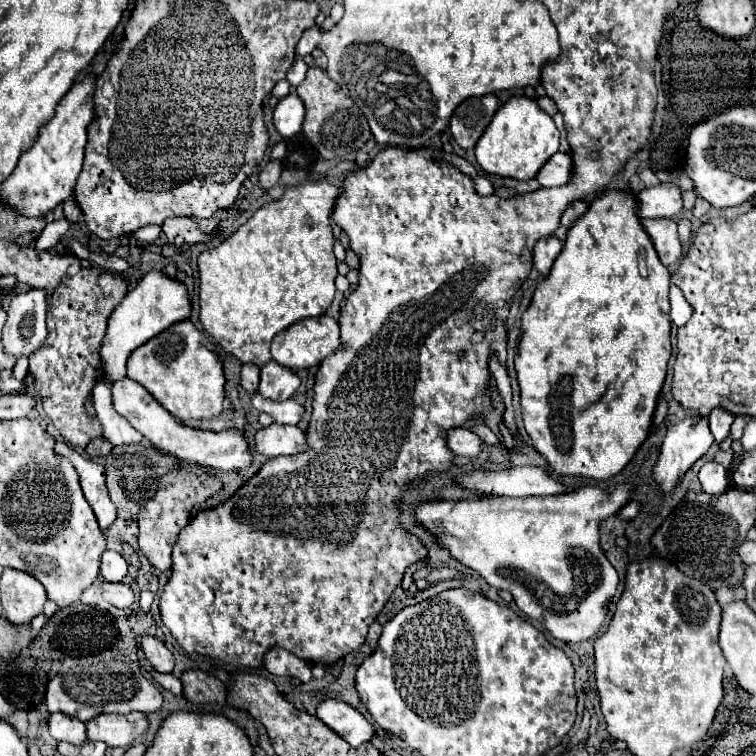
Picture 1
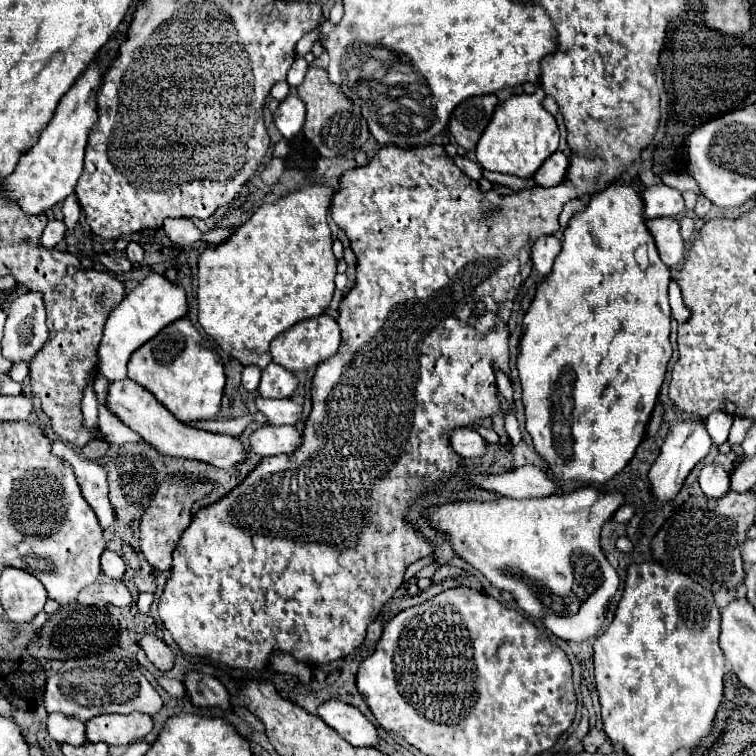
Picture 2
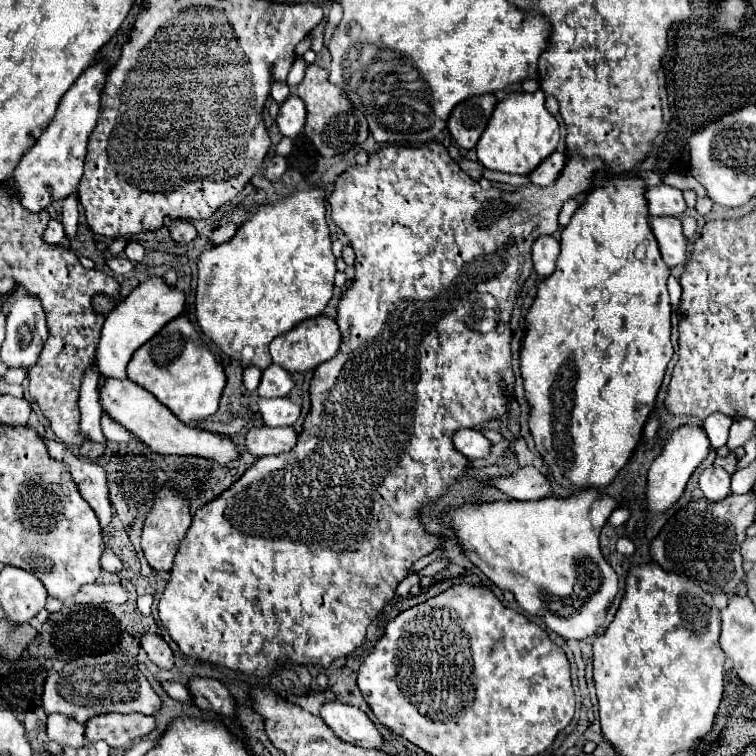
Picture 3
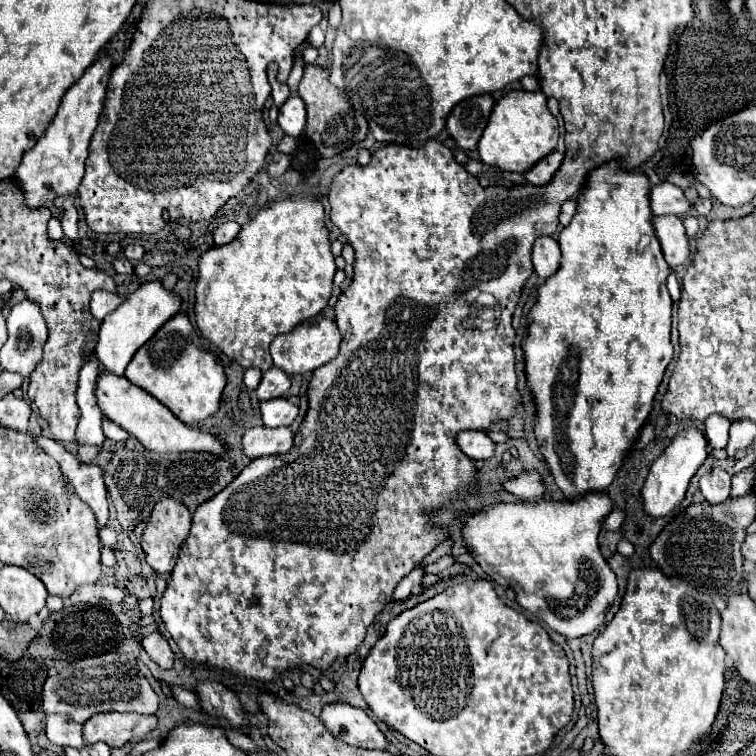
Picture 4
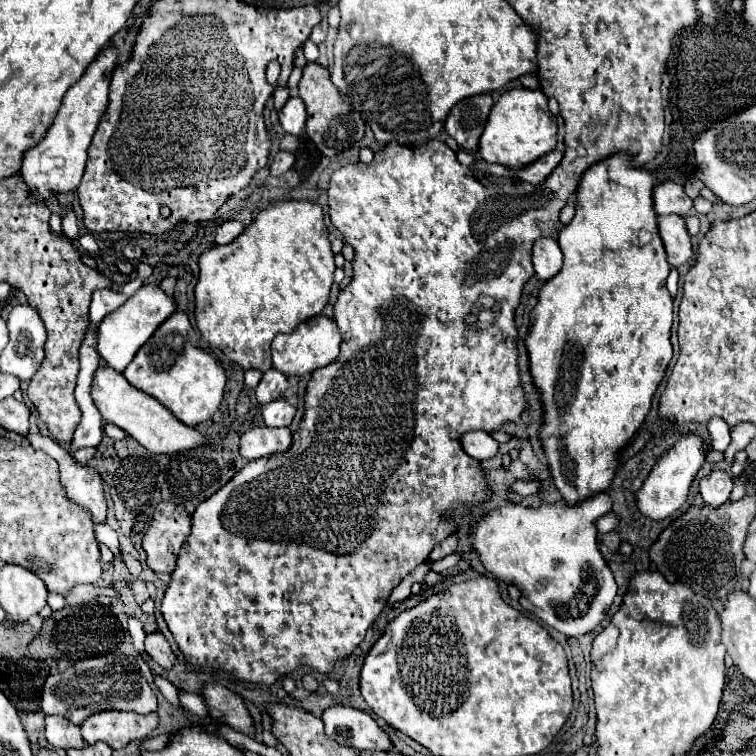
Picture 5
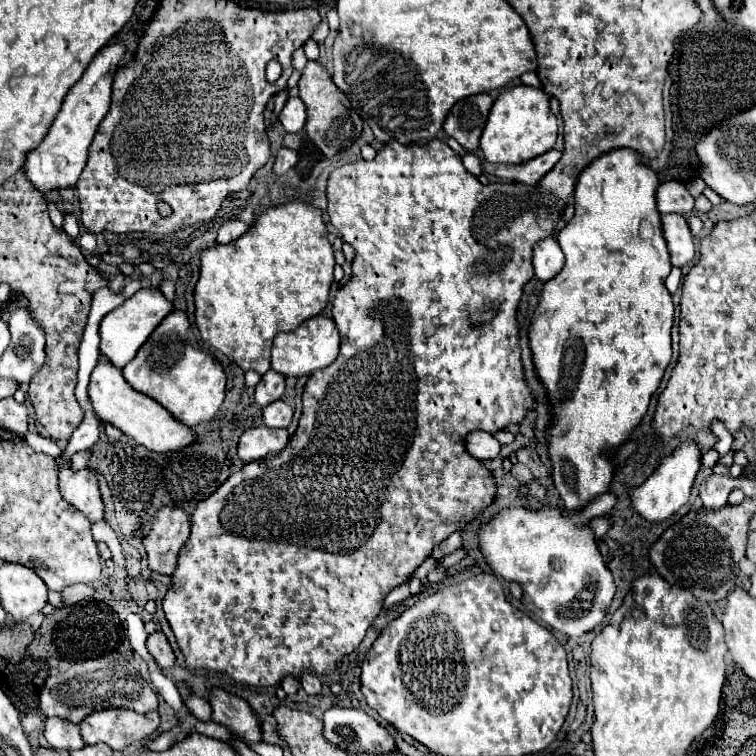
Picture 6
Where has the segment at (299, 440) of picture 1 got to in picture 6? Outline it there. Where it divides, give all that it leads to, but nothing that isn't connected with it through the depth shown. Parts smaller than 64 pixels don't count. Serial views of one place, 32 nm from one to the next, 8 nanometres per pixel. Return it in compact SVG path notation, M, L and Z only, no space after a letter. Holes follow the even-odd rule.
M266 426L250 428L240 436L238 442L238 458L242 462L254 462L262 460L270 452L278 452L288 444L288 432L286 430L274 430Z

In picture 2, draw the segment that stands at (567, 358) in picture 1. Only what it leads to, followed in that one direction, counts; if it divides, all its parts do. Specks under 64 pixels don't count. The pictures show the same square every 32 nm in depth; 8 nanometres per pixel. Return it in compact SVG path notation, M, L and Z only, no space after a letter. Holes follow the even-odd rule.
M614 180L604 190L592 194L586 208L564 230L562 252L554 262L552 274L536 288L536 296L524 316L524 336L518 354L526 430L556 480L602 486L630 462L636 446L642 442L664 382L666 364L672 358L668 282L670 268L660 260L646 226L640 182ZM640 244L648 244L646 268L634 258L634 250Z

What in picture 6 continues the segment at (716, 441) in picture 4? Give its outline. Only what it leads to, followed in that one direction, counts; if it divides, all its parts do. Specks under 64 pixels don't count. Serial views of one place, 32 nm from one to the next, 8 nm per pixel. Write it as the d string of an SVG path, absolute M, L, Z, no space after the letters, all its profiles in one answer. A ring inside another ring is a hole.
M712 424L712 432L718 436L718 444L716 444L716 450L720 456L726 456L732 448L732 442L734 438L728 436L728 432L724 432L724 428L720 428L720 424Z

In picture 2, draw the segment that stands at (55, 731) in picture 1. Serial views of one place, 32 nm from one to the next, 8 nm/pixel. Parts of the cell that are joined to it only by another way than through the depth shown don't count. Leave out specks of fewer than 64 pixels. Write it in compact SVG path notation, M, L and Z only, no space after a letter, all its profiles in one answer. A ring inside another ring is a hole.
M50 714L48 716L48 734L58 744L82 746L86 742L84 724L78 720L72 720L70 716L64 716L64 714Z

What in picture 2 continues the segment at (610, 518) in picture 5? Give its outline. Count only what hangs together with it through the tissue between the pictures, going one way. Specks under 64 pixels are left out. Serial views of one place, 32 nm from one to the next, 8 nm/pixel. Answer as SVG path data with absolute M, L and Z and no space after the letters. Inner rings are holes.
M624 504L624 506L620 506L620 508L614 512L612 520L614 520L616 524L626 524L626 522L632 518L632 514L634 514L634 508L628 506L628 504Z

